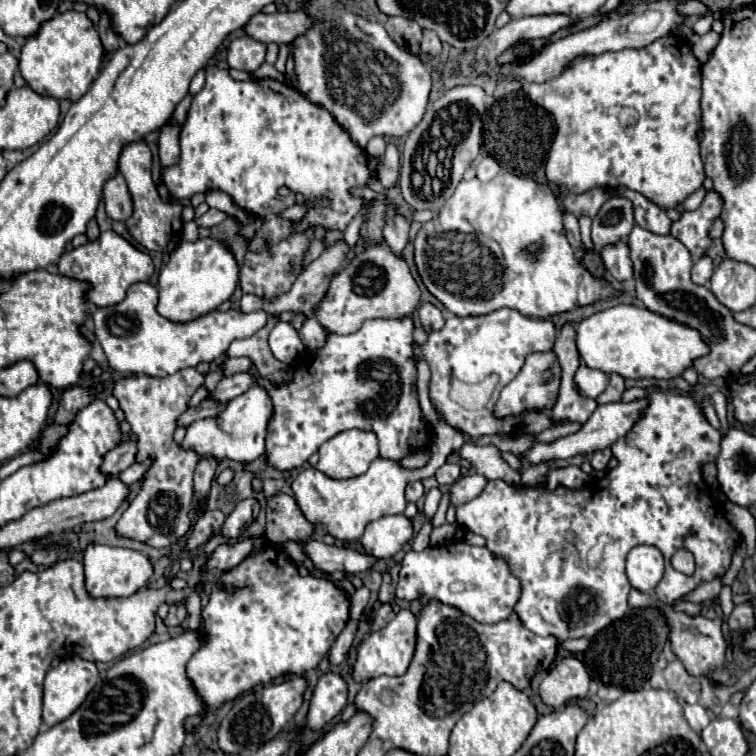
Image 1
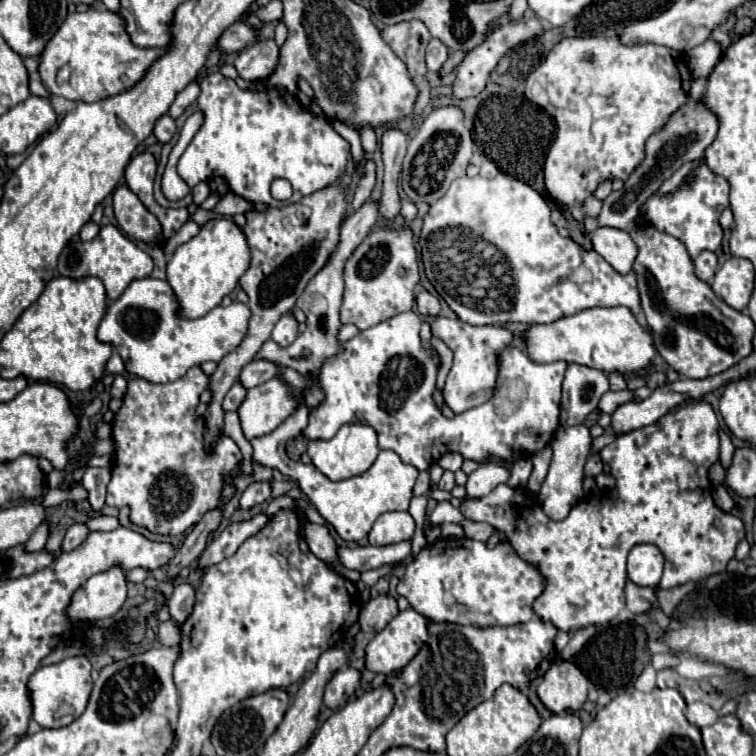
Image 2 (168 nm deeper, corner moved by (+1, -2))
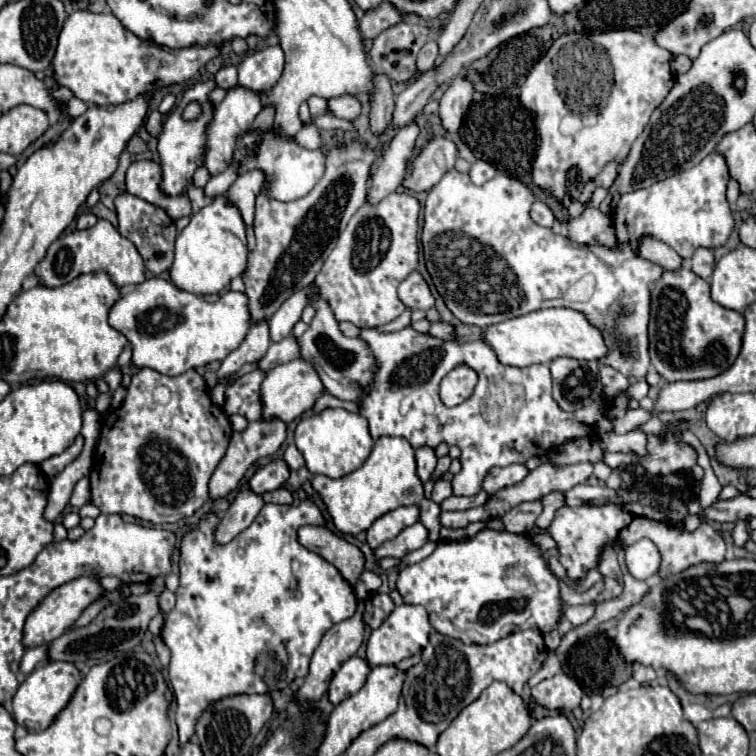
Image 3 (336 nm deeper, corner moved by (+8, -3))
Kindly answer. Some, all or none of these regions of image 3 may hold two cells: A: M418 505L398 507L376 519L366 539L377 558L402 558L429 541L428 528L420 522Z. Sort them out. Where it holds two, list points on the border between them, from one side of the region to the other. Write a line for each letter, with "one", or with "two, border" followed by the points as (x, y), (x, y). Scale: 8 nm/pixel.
A: two, border (419, 520), (403, 528), (393, 538), (386, 540), (374, 550)

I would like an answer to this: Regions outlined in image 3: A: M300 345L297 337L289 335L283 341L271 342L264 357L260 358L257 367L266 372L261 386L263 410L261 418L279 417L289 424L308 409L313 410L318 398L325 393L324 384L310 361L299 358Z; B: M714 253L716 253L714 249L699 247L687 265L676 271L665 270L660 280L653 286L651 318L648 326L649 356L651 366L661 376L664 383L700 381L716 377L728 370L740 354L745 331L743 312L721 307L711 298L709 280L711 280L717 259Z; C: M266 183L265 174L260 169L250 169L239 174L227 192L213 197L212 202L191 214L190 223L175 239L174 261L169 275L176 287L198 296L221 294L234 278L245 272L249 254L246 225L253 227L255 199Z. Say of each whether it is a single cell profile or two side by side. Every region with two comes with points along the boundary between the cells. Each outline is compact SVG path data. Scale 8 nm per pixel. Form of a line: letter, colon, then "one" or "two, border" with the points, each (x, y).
A: two, border (298, 358), (278, 364), (266, 372)
B: two, border (687, 264), (694, 272), (708, 280)
C: two, border (227, 192), (228, 199), (238, 209), (245, 225)

